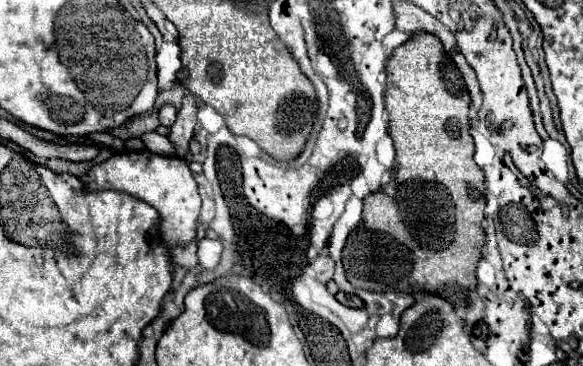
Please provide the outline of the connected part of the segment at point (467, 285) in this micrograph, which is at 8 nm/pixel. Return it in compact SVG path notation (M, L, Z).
M417 32L413 34L405 44L401 44L399 48L393 50L393 54L389 56L387 62L387 90L385 90L385 102L387 102L387 112L391 118L391 126L389 126L389 136L395 144L395 166L393 166L393 180L381 188L379 192L379 204L363 204L363 218L359 222L359 226L349 234L345 248L343 248L343 268L345 274L349 274L349 282L357 288L365 288L365 290L373 290L373 292L399 292L399 294L435 294L435 296L443 296L445 300L449 300L455 306L465 306L469 300L469 294L475 290L477 286L477 278L475 278L475 266L477 260L481 258L481 250L485 240L483 240L483 230L481 230L481 220L483 220L483 208L485 208L485 196L483 196L483 170L475 164L473 160L473 138L469 132L469 92L465 88L463 76L457 70L457 66L453 64L453 58L443 50L441 40L437 40L437 36L429 34L429 32Z

